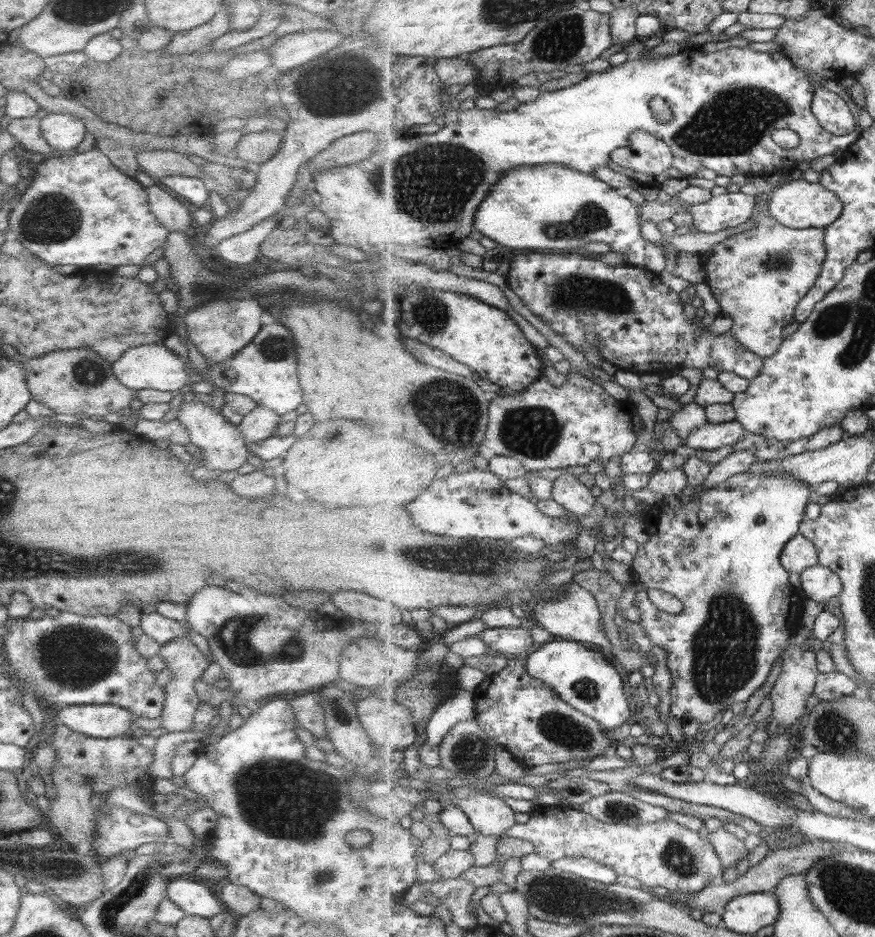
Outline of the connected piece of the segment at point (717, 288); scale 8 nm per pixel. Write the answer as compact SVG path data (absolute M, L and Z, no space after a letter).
M757 198L757 207L756 212L752 216L755 219L757 224L751 229L747 229L741 233L731 233L726 234L724 239L719 243L715 244L711 250L708 250L707 253L700 255L704 270L705 270L705 283L711 288L711 292L714 298L721 306L721 312L727 313L731 316L733 320L733 325L729 331L733 331L733 334L736 336L736 339L742 344L745 345L745 348L748 348L751 352L757 353L763 358L769 358L770 356L776 355L777 351L780 350L780 346L783 342L783 328L781 324L777 322L795 322L793 316L795 316L795 306L797 306L805 296L816 286L817 279L820 278L822 269L824 268L825 260L828 256L828 248L826 244L826 229L825 228L804 228L796 229L789 228L780 222L777 222L775 218L770 215L769 200L761 202Z

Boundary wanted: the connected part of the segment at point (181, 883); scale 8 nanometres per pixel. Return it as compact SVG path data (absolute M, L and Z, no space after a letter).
M171 877L165 890L165 898L173 902L184 915L208 919L225 910L223 904L197 879L191 881Z

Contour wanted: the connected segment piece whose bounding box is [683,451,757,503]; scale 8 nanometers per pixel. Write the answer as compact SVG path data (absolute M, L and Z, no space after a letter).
M751 451L732 452L713 467L713 470L711 470L711 473L707 476L705 486L703 486L697 494L691 494L691 496L687 496L683 500L685 503L689 503L695 500L697 495L705 493L707 489L719 487L725 483L725 481L729 480L729 478L737 474L749 473L751 466L753 466L755 462L757 462L757 457L755 457L755 454L751 453Z

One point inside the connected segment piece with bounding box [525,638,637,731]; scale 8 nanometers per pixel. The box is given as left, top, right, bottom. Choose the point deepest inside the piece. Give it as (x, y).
(579, 673)

